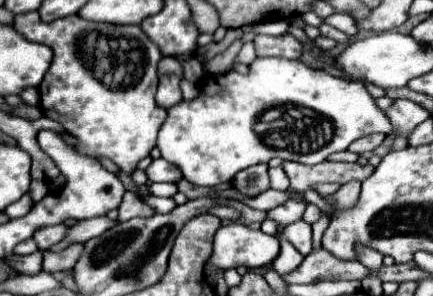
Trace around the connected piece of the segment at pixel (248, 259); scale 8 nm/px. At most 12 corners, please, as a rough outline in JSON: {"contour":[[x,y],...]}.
{"contour":[[230,222],[214,236],[214,270],[262,268],[280,252],[276,236]]}

